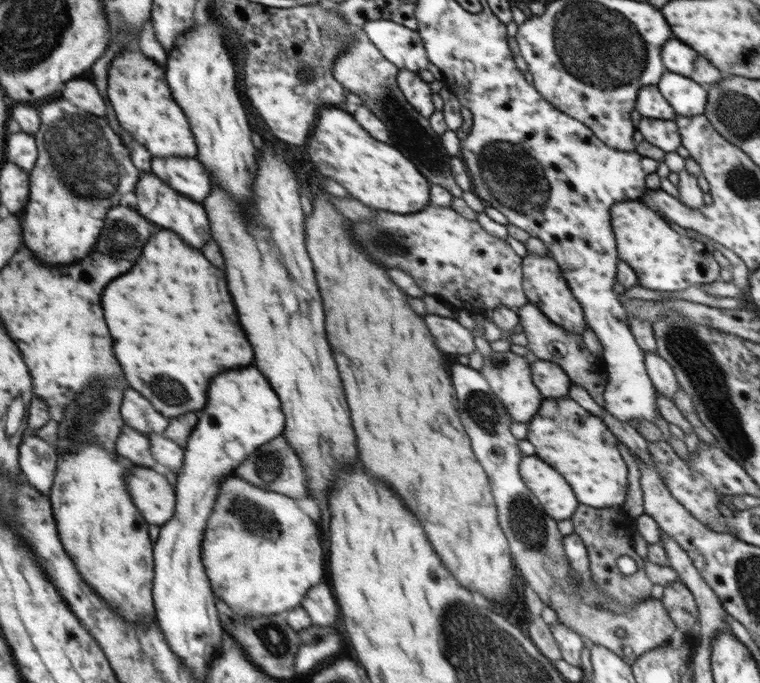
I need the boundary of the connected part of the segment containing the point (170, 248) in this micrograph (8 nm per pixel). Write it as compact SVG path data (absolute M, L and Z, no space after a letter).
M170 230L152 236L132 270L104 288L104 312L108 312L108 328L112 328L112 336L116 336L116 358L124 364L128 382L167 419L202 410L206 406L208 384L216 374L252 362L252 348L232 306L224 272Z

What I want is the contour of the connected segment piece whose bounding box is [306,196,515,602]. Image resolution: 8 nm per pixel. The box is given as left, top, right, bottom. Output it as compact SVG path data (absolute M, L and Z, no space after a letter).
M318 196L314 200L314 212L306 218L306 248L314 262L316 280L324 298L326 334L344 384L364 468L368 468L372 478L390 484L392 490L404 500L404 506L414 516L420 516L418 520L432 548L464 588L478 590L486 594L488 600L506 600L512 594L515 564L508 550L508 540L498 524L496 502L490 494L490 480L476 460L470 448L470 438L466 436L454 408L454 388L450 374L444 368L444 354L440 354L434 346L432 334L424 320L408 306L406 294L388 280L380 266L372 264L356 248L350 232L346 230L346 218L330 202L326 202L326 196Z

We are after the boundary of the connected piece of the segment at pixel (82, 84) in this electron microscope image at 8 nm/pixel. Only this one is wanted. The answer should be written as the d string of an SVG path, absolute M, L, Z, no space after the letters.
M81 77L80 80L72 80L64 88L62 99L66 99L78 109L90 114L105 117L106 102L97 90L92 77Z

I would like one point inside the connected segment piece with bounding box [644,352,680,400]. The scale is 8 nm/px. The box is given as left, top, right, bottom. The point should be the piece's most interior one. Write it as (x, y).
(663, 377)

